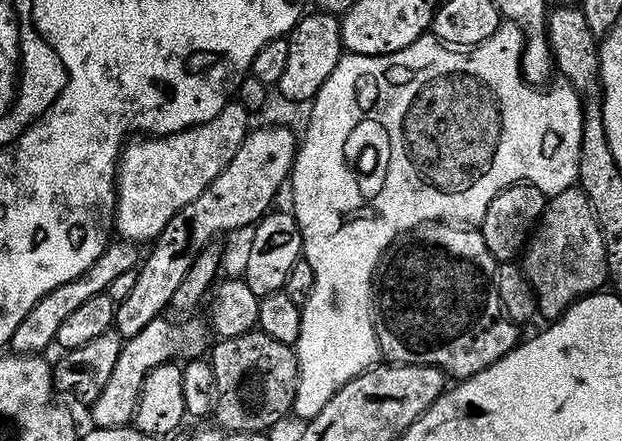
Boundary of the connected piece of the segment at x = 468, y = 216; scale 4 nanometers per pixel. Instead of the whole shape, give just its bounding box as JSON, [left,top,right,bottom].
[289,21,584,423]

